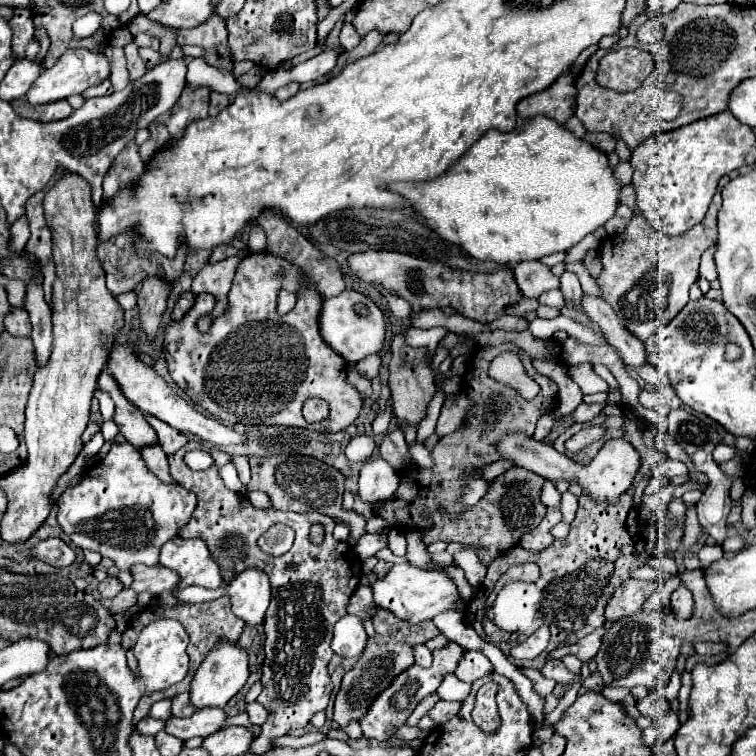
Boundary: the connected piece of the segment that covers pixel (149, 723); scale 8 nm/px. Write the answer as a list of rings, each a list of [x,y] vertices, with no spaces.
[[[147,716],[147,718],[143,718],[141,722],[137,722],[137,730],[139,730],[141,734],[151,734],[151,736],[155,736],[157,732],[161,732],[161,730],[165,728],[165,722],[167,722],[167,720],[157,720],[157,718]]]

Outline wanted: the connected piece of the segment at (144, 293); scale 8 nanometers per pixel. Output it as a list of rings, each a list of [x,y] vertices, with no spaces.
[[[149,278],[143,282],[143,286],[137,292],[137,306],[139,306],[139,322],[141,332],[153,342],[159,332],[161,314],[167,308],[167,296],[171,292],[171,286],[165,284],[161,278]]]

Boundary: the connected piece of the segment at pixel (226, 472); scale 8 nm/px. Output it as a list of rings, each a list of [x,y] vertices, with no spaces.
[[[231,456],[230,461],[219,470],[219,473],[228,489],[237,488],[237,480],[240,482],[240,479],[233,464],[233,456]]]

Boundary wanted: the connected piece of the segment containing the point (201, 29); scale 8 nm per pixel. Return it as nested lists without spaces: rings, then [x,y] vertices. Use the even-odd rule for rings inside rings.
[[[216,12],[213,16],[197,28],[180,29],[177,32],[177,42],[179,44],[197,44],[205,48],[205,60],[217,68],[231,70],[233,62],[229,56],[229,46],[227,46],[227,28],[225,20]]]

